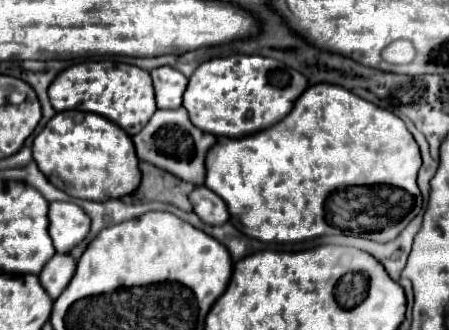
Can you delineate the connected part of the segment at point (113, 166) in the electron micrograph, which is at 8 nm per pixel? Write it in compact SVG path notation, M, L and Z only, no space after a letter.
M58 112L34 138L32 154L46 178L74 198L122 198L140 184L140 168L132 138L114 122L90 112Z

